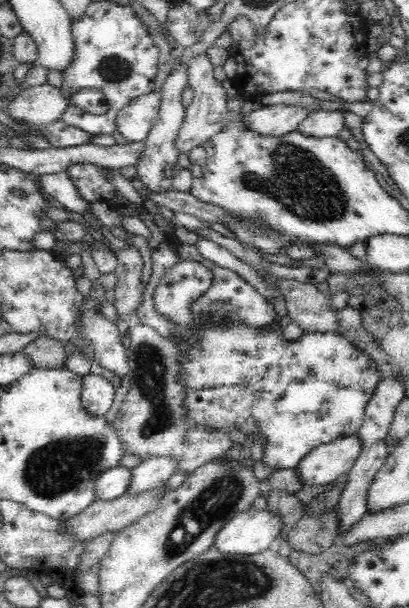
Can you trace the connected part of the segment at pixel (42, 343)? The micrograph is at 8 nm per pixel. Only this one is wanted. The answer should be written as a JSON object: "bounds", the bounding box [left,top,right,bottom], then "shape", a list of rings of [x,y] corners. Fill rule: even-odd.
{"bounds":[22,337,67,368],"shape":[[[38,337],[29,345],[25,345],[22,352],[33,366],[41,368],[66,367],[65,357],[67,357],[67,353],[57,342],[50,341],[49,338]]]}

